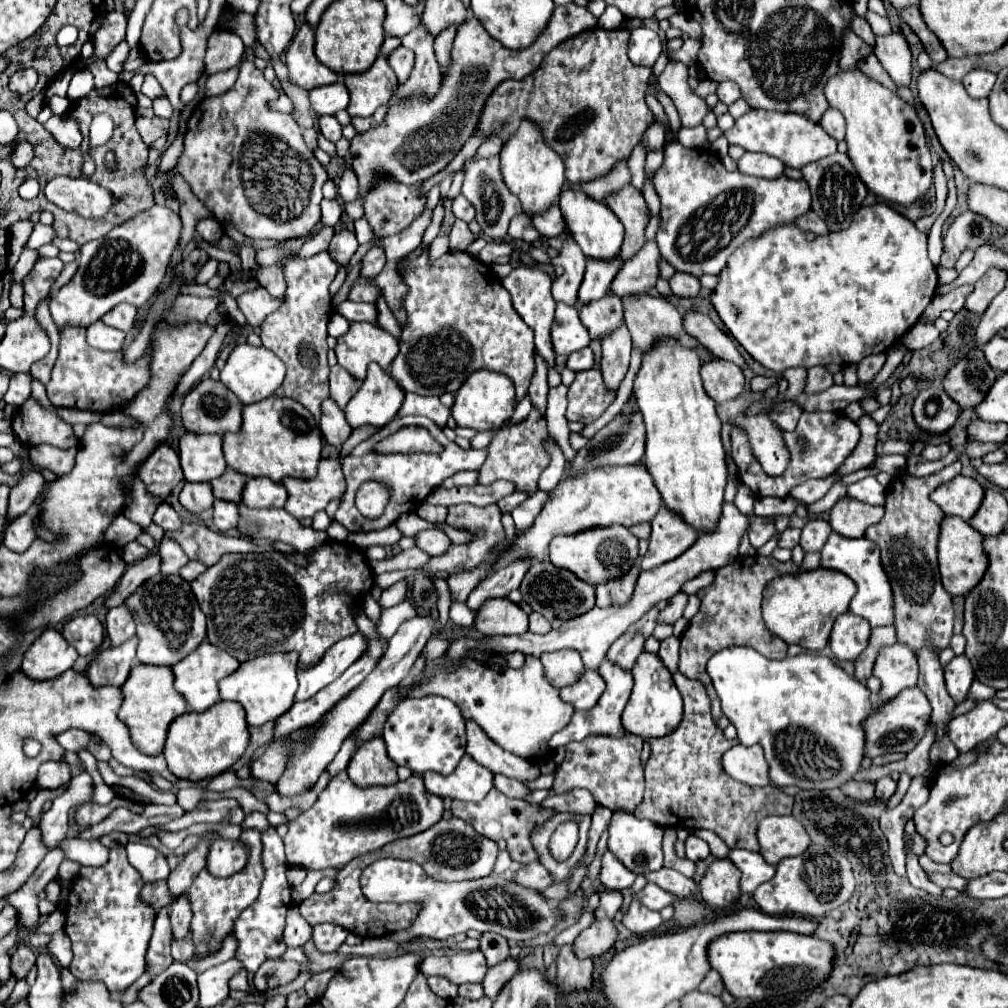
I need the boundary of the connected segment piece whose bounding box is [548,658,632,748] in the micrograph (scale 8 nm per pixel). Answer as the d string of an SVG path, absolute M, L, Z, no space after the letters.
M608 658L602 660L602 664L598 668L598 674L606 680L606 690L604 690L604 696L600 696L600 704L596 704L596 708L592 708L592 712L576 712L572 716L572 722L562 732L558 732L558 734L552 736L552 740L548 742L550 748L566 746L568 742L582 742L588 736L602 736L602 734L604 736L614 736L614 738L628 736L628 732L624 730L624 726L620 722L620 714L622 714L622 710L624 710L624 706L628 702L630 690L632 690L632 674L620 670Z

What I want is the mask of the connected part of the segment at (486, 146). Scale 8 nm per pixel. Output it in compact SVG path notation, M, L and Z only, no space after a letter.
M498 137L485 141L477 150L475 157L491 157L499 154L503 147L503 142Z

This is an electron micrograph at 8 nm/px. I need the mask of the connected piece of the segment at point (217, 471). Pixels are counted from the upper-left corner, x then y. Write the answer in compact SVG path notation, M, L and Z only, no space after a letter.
M186 432L178 440L178 454L188 482L210 482L222 476L226 468L220 434Z

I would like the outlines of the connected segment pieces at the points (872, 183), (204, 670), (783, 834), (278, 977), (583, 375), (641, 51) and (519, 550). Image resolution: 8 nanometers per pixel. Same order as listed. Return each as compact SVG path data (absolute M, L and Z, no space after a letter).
M860 70L838 72L832 76L826 84L826 98L830 106L840 110L846 118L848 156L868 192L906 208L926 202L934 186L934 166L924 140L922 122L914 108Z
M204 640L200 644L200 648L196 648L196 652L188 654L184 660L180 660L178 664L172 666L172 672L174 672L174 678L176 678L174 688L184 696L190 710L204 712L204 710L208 710L212 704L216 704L220 700L220 696L218 696L218 680L232 674L238 666L240 666L240 662L236 658L232 658L228 652L216 648L214 644L208 644L208 640Z
M768 816L758 824L760 854L772 866L786 856L798 856L810 846L804 826L794 816Z
M268 960L254 974L254 988L258 992L266 992L278 986L286 986L298 978L300 970L300 964L292 960Z
M582 370L568 388L568 410L566 418L570 422L590 424L604 414L604 410L614 402L616 392L604 388L604 378L600 370Z
M646 26L634 28L628 42L628 58L640 66L652 66L662 54L662 42L658 34Z
M642 464L634 466L612 466L590 470L584 476L570 478L568 474L552 490L552 498L546 502L544 510L536 518L534 526L522 534L512 548L506 552L508 560L530 556L532 560L544 560L548 544L554 536L576 534L596 526L634 526L640 522L650 522L662 506L662 498L652 482L652 476Z

